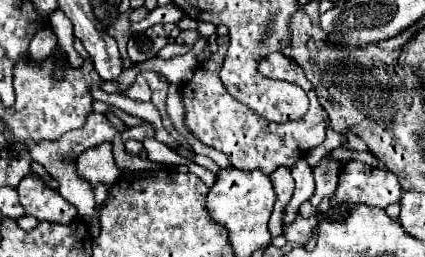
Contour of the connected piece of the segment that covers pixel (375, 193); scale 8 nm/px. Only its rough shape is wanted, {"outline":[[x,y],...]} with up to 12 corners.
{"outline":[[352,160],[332,202],[400,202],[390,170]]}

